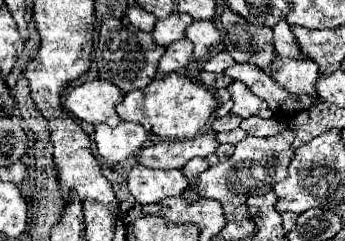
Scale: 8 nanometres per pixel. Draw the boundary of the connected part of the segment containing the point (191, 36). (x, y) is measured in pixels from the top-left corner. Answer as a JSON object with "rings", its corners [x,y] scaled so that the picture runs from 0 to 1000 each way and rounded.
{"rings":[[[554,87],[554,104],[536,120],[536,162],[565,187],[559,237],[588,245],[606,203],[635,187],[635,129],[623,120],[617,87]]]}

